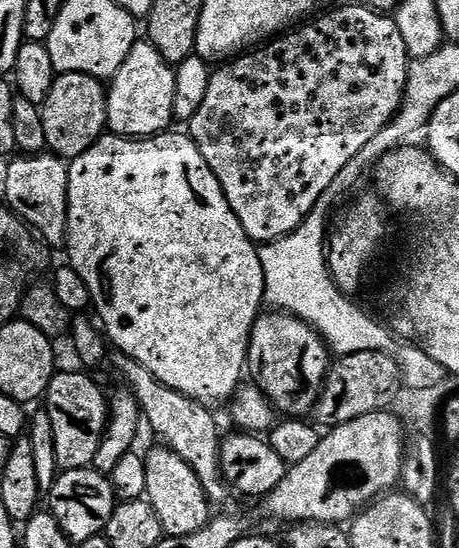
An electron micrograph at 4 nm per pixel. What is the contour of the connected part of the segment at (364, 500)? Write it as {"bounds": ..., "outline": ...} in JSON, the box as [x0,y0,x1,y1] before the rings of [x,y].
{"bounds":[263,410,406,524],"outline":[[[391,410],[375,411],[366,417],[346,421],[346,425],[331,428],[321,438],[318,449],[302,461],[291,464],[284,480],[263,500],[264,507],[276,519],[285,519],[285,524],[297,523],[335,523],[351,524],[352,520],[368,506],[375,503],[381,495],[391,492],[401,482],[400,471],[403,469],[406,430],[392,416]]]}

